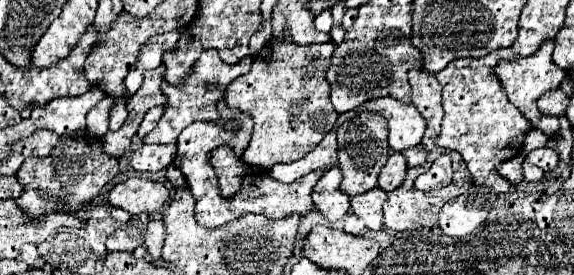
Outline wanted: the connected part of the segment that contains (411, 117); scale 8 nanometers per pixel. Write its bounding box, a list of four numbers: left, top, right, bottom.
[371,97,425,151]

